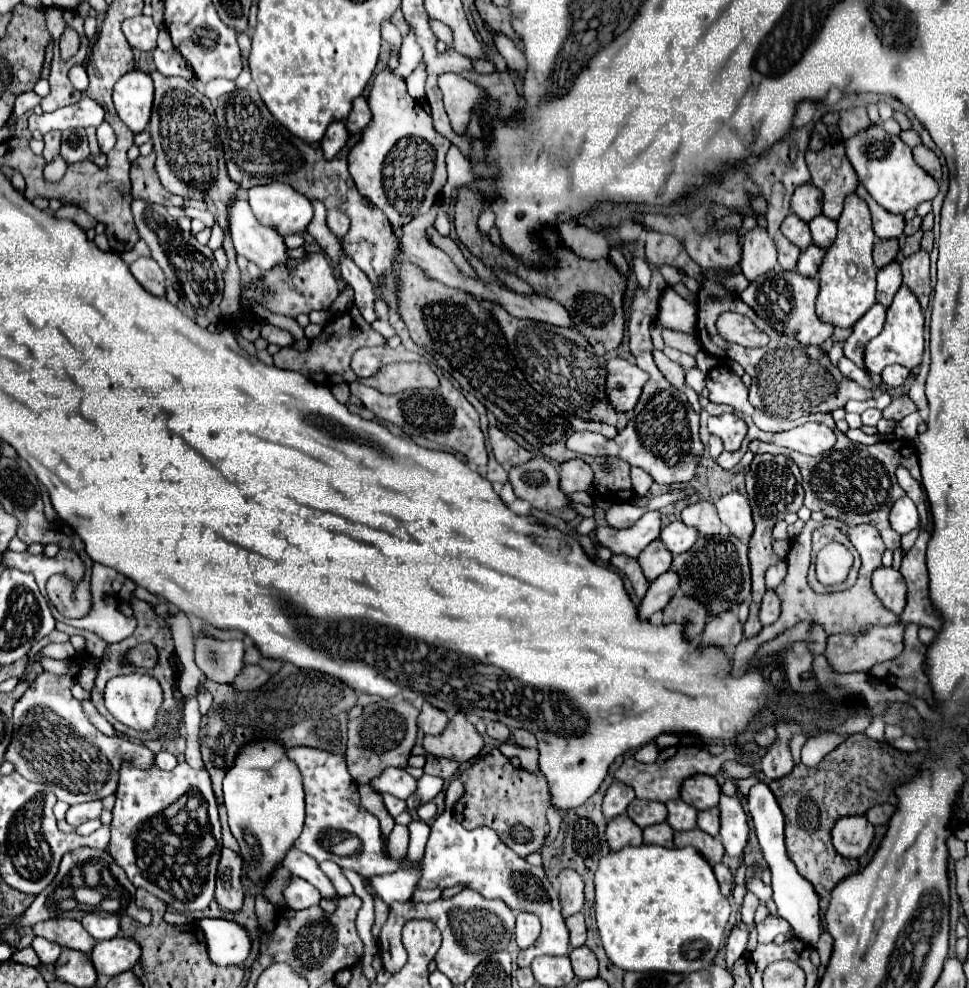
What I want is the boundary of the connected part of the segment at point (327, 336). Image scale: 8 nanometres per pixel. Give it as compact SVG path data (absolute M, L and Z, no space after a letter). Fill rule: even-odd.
M351 304L347 312L339 314L337 318L333 318L329 322L329 326L323 328L323 332L311 340L311 346L305 352L297 352L291 348L281 348L279 352L273 354L273 364L277 368L285 368L285 370L293 370L293 372L301 372L305 378L313 378L313 382L319 384L341 384L341 382L353 382L357 380L357 376L351 370L351 356L355 350L363 348L363 346L383 346L385 338L381 334L377 334L371 324L367 324L359 310Z

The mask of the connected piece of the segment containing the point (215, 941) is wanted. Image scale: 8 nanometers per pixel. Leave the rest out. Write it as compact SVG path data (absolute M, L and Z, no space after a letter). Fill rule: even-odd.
M205 918L199 926L205 934L209 958L213 958L213 962L219 966L243 966L251 954L251 936L245 926L225 918Z

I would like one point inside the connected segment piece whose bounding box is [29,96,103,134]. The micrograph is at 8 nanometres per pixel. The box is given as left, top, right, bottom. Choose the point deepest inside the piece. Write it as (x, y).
(86, 112)

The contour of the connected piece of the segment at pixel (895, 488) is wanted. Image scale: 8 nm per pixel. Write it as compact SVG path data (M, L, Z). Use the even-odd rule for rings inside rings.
M835 430L835 434L837 434L837 444L833 446L833 450L825 454L811 458L811 456L787 452L801 468L805 506L809 510L821 510L827 516L833 516L833 512L841 512L837 518L843 520L845 524L869 522L877 526L881 538L885 540L885 546L897 550L901 544L901 536L889 526L889 508L897 498L905 496L905 490L901 490L901 486L897 484L895 468L899 464L919 466L919 456L915 452L913 442L885 440L873 446L865 446L865 444L851 442L839 430ZM859 512L869 512L869 514L859 514Z

